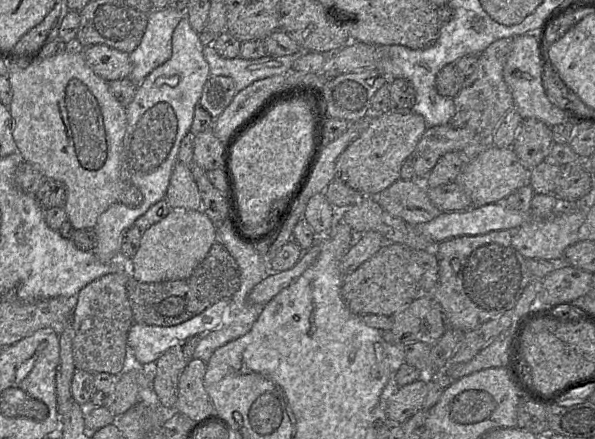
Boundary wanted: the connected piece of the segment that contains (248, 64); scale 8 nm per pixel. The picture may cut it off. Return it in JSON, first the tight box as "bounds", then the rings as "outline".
{"bounds":[203,45,300,92],"outline":[[[206,45],[203,55],[209,65],[210,76],[232,78],[236,92],[239,92],[255,81],[290,72],[300,53],[285,56],[266,55],[258,59],[243,59],[240,56],[230,59],[221,57],[213,45]]]}

